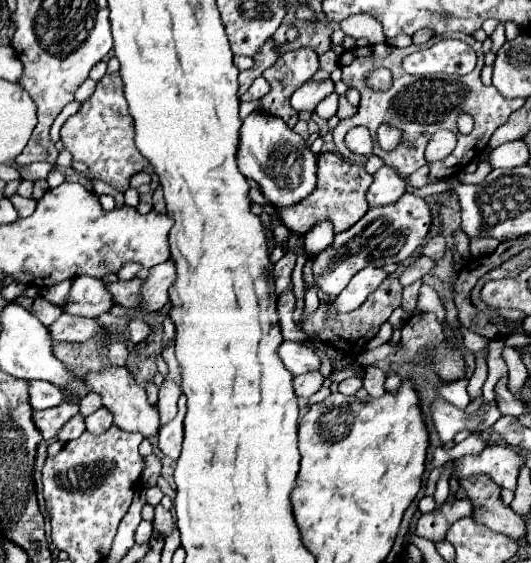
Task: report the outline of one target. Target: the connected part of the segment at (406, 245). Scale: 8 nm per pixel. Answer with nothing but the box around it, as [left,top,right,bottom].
[313,194,431,298]

